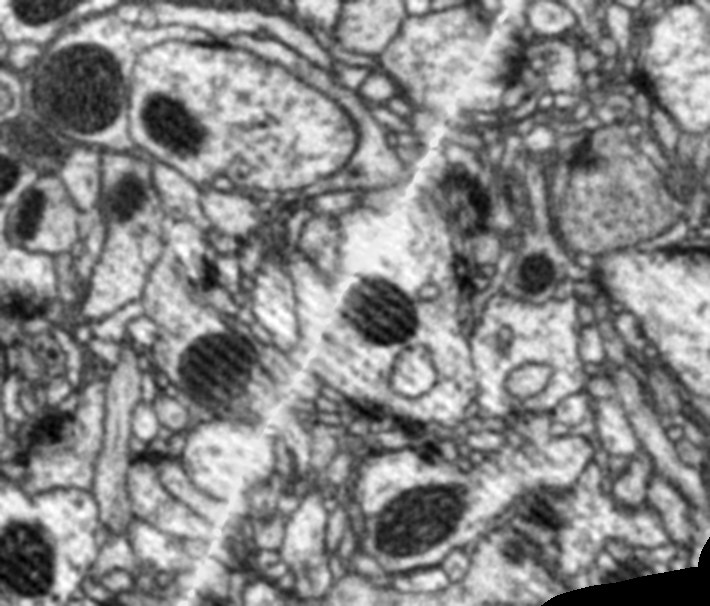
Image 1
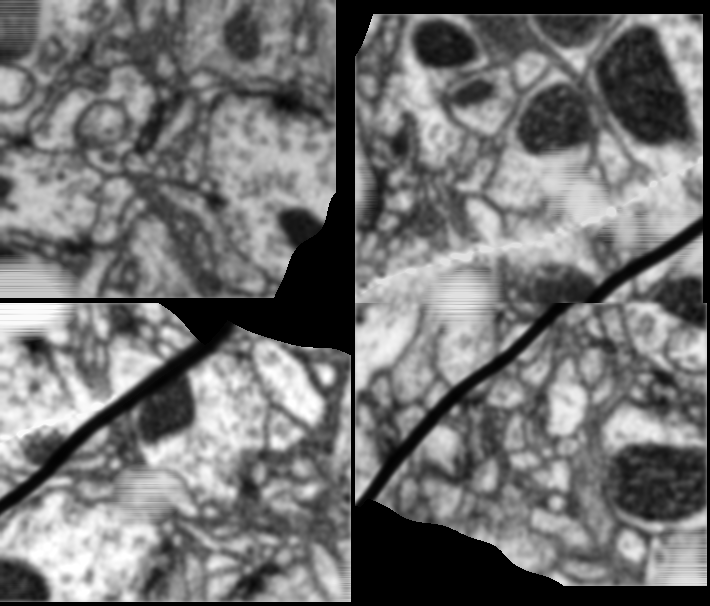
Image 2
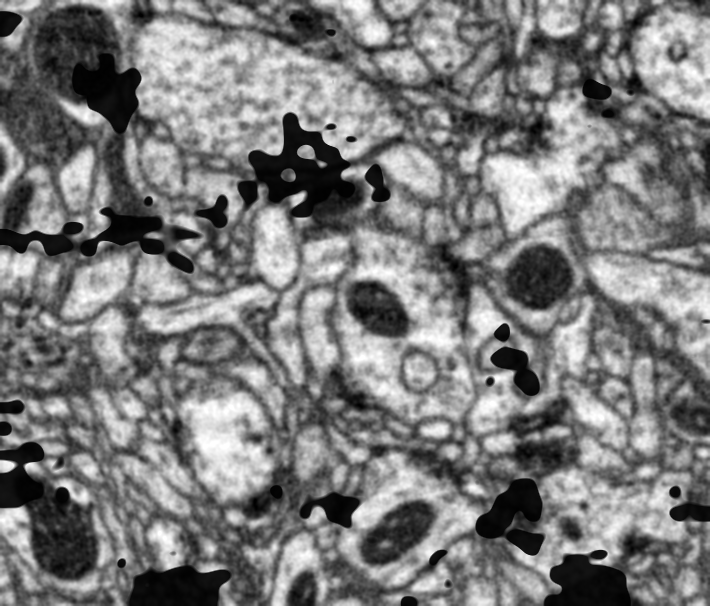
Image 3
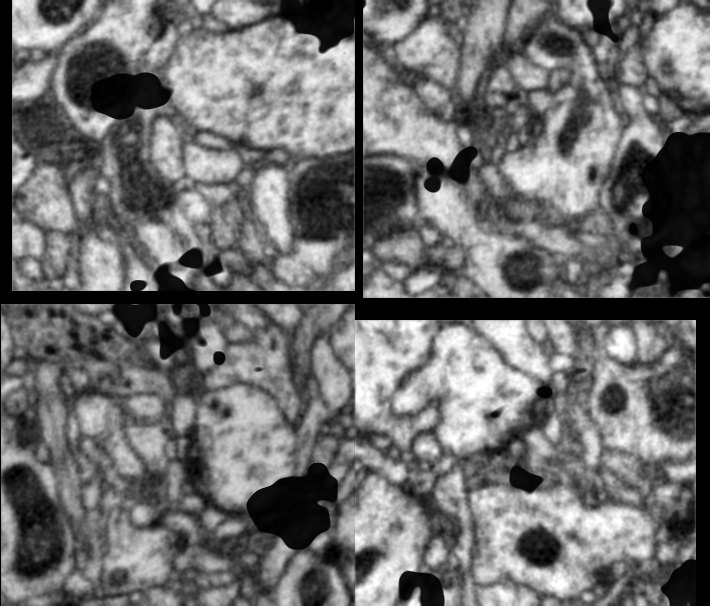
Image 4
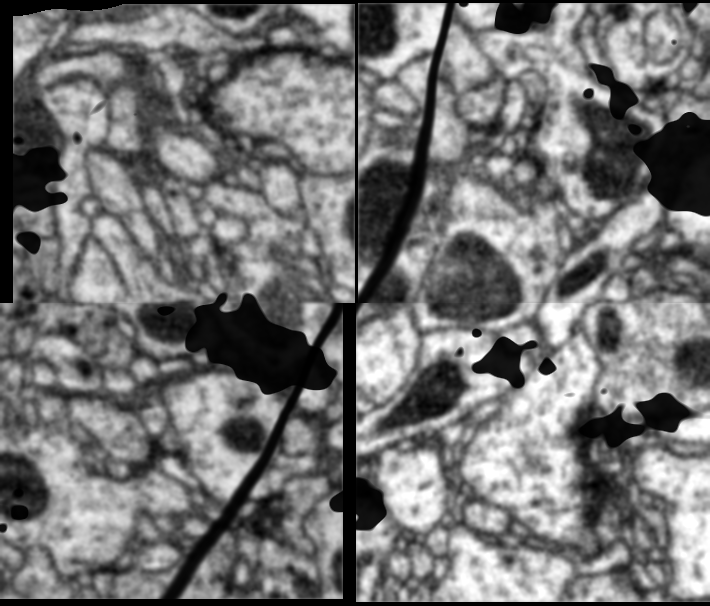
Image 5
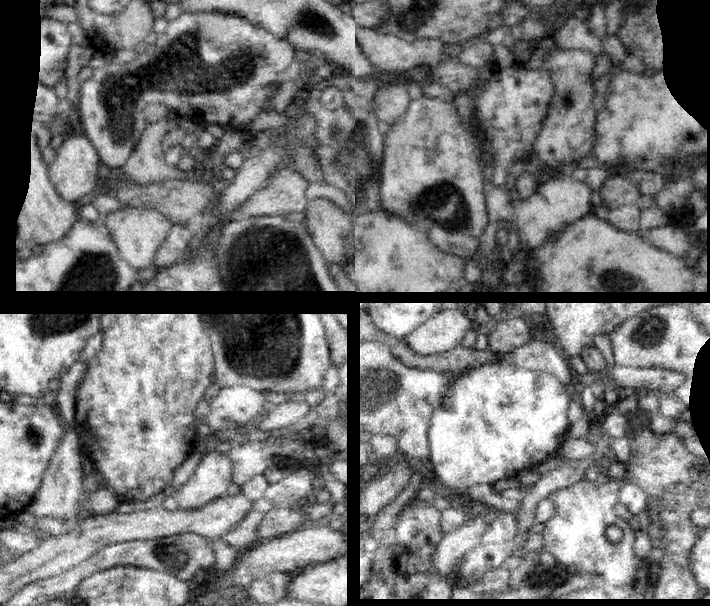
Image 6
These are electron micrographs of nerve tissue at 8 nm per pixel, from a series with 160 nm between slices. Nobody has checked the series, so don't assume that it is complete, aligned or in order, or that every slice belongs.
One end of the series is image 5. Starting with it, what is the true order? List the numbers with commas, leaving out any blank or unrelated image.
5, 6, 4, 3, 1, 2

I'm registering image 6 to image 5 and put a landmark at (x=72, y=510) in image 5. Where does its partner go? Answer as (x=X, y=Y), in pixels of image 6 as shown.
(x=577, y=575)

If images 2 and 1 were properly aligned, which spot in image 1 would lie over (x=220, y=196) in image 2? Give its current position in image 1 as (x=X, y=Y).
(x=662, y=364)

